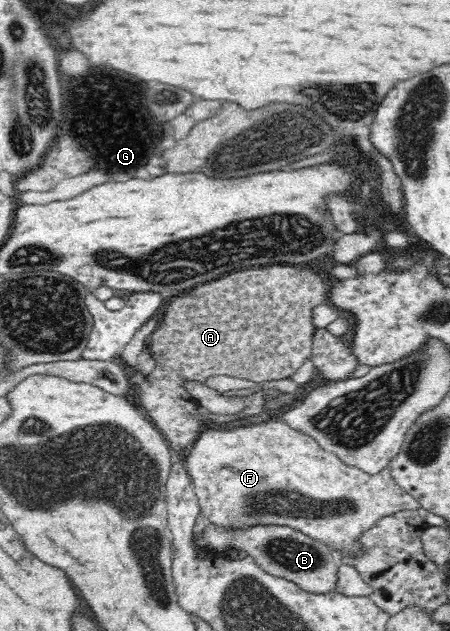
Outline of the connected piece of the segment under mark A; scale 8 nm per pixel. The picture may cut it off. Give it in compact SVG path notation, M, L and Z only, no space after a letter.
M279 264L268 265L269 268L253 268L253 270L243 270L243 272L235 272L235 274L227 274L225 278L219 278L211 282L196 285L193 289L179 295L174 302L169 304L164 319L158 323L158 327L155 332L147 340L147 348L143 349L143 353L150 353L155 360L155 366L153 371L147 375L139 388L140 403L145 408L144 414L152 421L153 426L159 429L165 441L169 445L170 450L173 450L175 454L182 454L186 452L189 447L198 439L200 435L201 425L204 420L198 411L199 405L192 398L188 389L188 383L191 380L197 382L203 382L207 380L208 376L235 376L235 378L244 378L245 380L251 380L251 382L265 382L271 380L281 380L281 378L287 378L291 376L296 370L299 370L299 366L305 362L305 360L311 357L312 340L317 328L311 321L311 310L316 306L322 305L327 301L327 284L325 280L319 276L319 274L309 269L299 269L299 266L293 267L293 265Z

